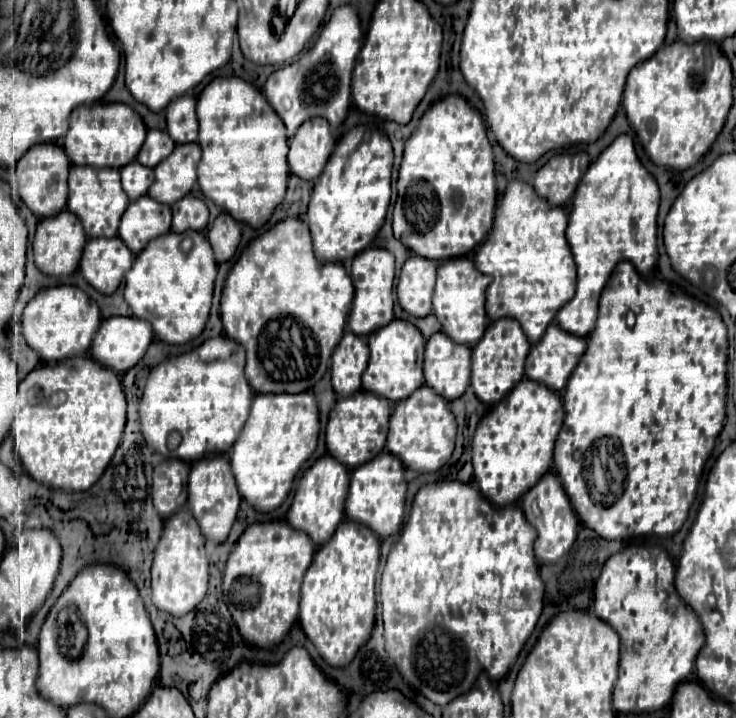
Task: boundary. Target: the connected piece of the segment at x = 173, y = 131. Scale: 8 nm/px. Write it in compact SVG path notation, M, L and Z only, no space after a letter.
M183 95L171 101L165 113L167 113L167 133L169 137L173 137L177 145L197 141L197 115L193 97Z

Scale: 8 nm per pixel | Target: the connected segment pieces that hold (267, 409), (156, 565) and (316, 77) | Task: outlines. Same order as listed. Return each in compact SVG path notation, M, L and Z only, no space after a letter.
M255 395L249 419L229 451L229 463L241 497L259 513L271 513L289 495L303 463L313 455L319 437L319 407L315 395Z
M177 511L169 521L165 521L163 537L155 549L155 559L151 567L151 589L153 603L159 611L173 617L183 617L193 611L205 597L209 585L209 567L205 557L205 537L193 515L189 511Z
M341 5L323 25L315 45L297 63L285 65L283 69L269 75L263 95L267 97L269 105L273 105L275 113L283 119L289 137L293 137L301 123L313 117L327 119L331 129L337 129L345 121L351 103L351 71L361 45L363 29L359 11L353 5Z

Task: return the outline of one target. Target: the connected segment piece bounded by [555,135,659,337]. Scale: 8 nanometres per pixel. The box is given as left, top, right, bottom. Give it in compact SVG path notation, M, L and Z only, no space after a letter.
M619 135L587 169L569 207L567 243L577 265L577 293L555 317L563 331L577 337L587 337L593 331L599 295L617 263L633 263L643 277L653 271L657 263L657 209L657 181L637 159L633 139Z

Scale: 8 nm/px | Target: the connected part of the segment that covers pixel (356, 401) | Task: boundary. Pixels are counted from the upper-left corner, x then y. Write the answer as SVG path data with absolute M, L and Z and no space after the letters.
M357 391L347 399L339 399L329 415L329 423L325 431L329 455L341 461L341 465L355 469L357 465L363 465L365 461L377 457L377 453L383 453L391 409L393 405L387 399L367 391Z

